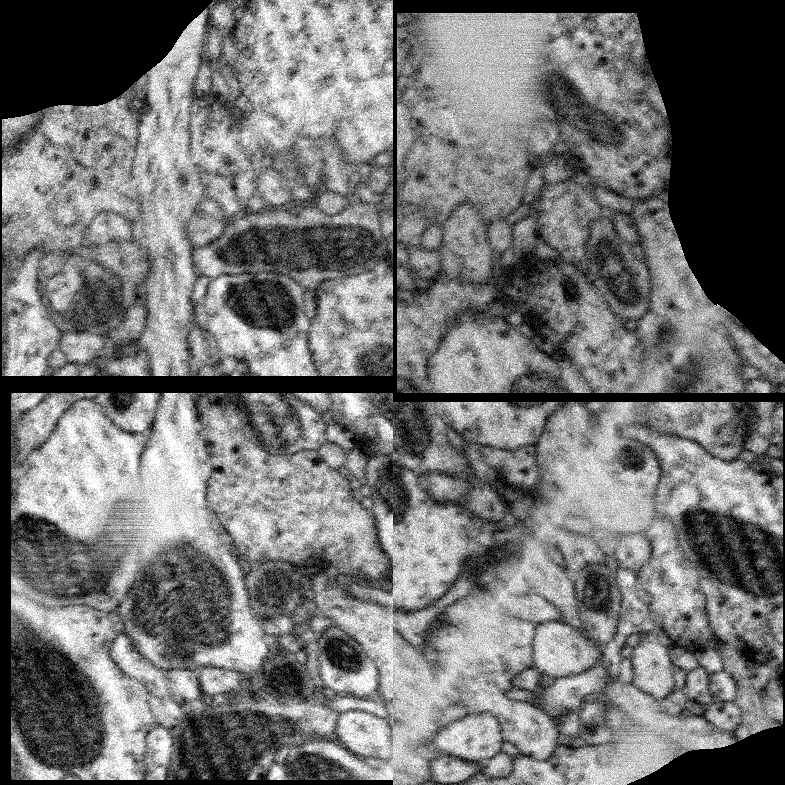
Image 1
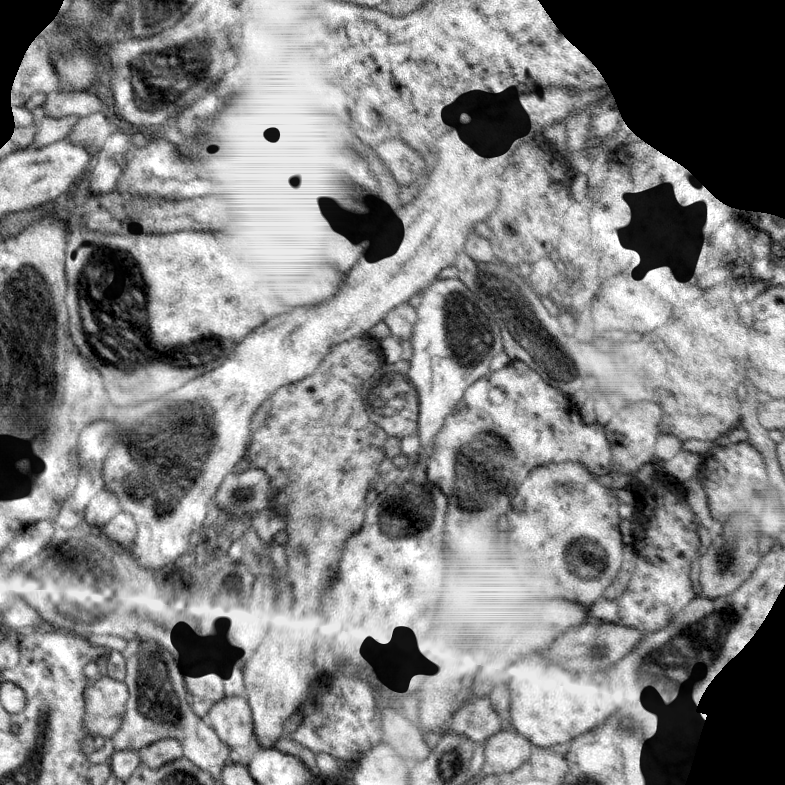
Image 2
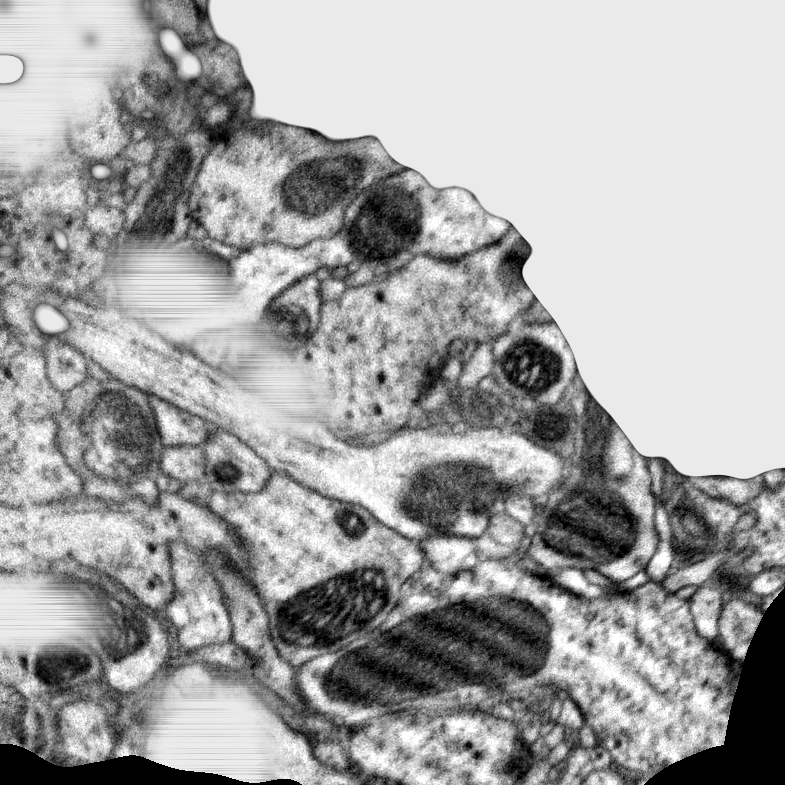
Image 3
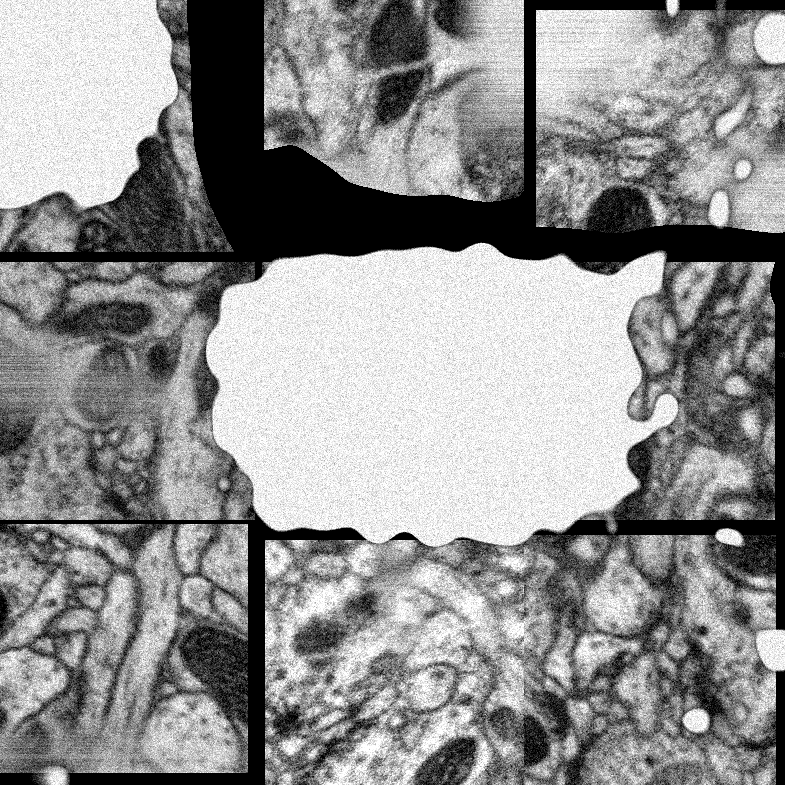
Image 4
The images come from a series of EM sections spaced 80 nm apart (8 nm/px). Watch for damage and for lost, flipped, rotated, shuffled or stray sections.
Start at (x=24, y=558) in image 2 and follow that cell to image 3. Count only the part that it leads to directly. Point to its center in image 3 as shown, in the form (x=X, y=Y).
(x=570, y=578)

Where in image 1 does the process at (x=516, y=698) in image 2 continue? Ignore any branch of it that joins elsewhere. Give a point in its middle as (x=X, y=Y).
(x=613, y=485)

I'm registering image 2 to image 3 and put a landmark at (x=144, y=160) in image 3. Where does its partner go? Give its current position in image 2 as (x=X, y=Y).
(x=573, y=338)

